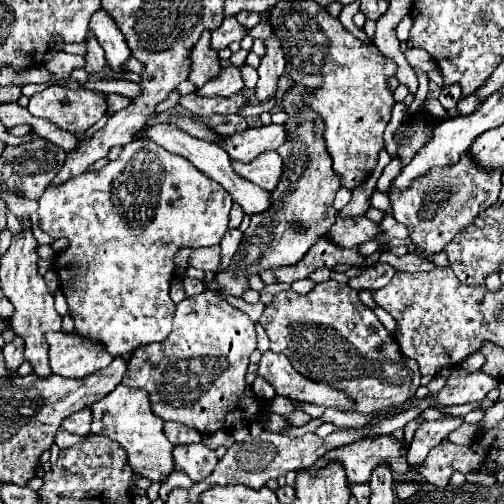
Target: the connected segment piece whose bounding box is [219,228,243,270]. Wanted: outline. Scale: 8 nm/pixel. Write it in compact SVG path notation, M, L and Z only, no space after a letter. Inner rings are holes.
M231 228L231 230L227 230L227 234L223 236L223 240L221 240L221 244L219 244L219 246L221 246L221 266L219 266L219 270L223 270L223 268L231 262L233 254L235 254L239 242L241 242L241 236L243 236L243 232L241 232L239 228Z

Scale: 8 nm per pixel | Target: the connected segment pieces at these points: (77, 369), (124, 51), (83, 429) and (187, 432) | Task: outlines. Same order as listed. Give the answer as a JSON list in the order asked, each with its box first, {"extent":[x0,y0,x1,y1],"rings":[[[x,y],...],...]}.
[{"extent":[49,332,113,378],"rings":[[[49,332],[49,366],[53,374],[65,378],[87,378],[101,368],[107,368],[113,358],[105,354],[93,342],[85,342],[85,338],[77,338],[77,334]]]},{"extent":[89,10,131,74],"rings":[[[97,10],[89,22],[89,28],[95,32],[97,42],[105,50],[105,58],[107,58],[109,68],[117,74],[127,72],[123,66],[129,60],[131,50],[123,38],[121,30],[117,30],[117,24],[109,18],[109,14],[105,14],[105,10]]]},{"extent":[61,408,91,436],"rings":[[[85,408],[85,410],[79,410],[77,414],[71,414],[69,418],[63,420],[61,428],[67,430],[67,432],[71,432],[71,434],[87,436],[91,432],[91,410]]]},{"extent":[165,422,201,444],"rings":[[[165,422],[165,436],[171,444],[199,444],[201,434],[195,428],[189,428],[179,422]]]}]

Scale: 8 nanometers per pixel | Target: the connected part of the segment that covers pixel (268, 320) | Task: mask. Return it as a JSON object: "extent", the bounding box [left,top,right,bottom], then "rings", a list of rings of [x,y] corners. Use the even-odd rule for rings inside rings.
{"extent":[261,280,421,414],"rings":[[[335,280],[317,284],[309,294],[301,296],[293,290],[279,292],[261,316],[261,326],[265,328],[271,340],[271,352],[281,352],[289,356],[293,368],[305,378],[315,382],[327,382],[335,390],[345,392],[353,402],[355,410],[361,414],[373,414],[391,404],[401,404],[415,396],[415,390],[421,386],[419,364],[407,358],[389,330],[379,322],[373,310],[369,310],[361,300],[359,292],[349,284],[339,284]]]}

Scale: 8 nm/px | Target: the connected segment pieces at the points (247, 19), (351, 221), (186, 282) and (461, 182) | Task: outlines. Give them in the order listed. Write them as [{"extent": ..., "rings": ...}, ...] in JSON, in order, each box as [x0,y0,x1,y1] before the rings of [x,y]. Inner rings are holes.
[{"extent":[237,12,261,28],"rings":[[[239,12],[237,16],[237,22],[241,24],[241,26],[245,26],[245,28],[253,28],[253,26],[257,26],[259,22],[261,22],[261,14],[259,12]]]},{"extent":[327,216,379,246],"rings":[[[337,216],[337,222],[327,234],[339,246],[359,246],[361,242],[375,238],[377,232],[379,232],[379,226],[367,220],[365,216],[359,216],[359,218],[339,218]]]},{"extent":[182,277,205,297],"rings":[[[185,277],[182,280],[186,296],[191,297],[201,294],[205,290],[204,283],[195,278]]]},{"extent":[393,154,501,256],"rings":[[[463,154],[461,160],[453,166],[429,170],[425,178],[417,178],[413,186],[401,194],[393,194],[393,218],[407,226],[409,238],[415,248],[425,254],[433,256],[443,252],[443,248],[453,240],[453,234],[467,226],[477,218],[479,212],[493,206],[497,202],[501,190],[501,174],[485,174],[471,166],[469,156]]]}]

